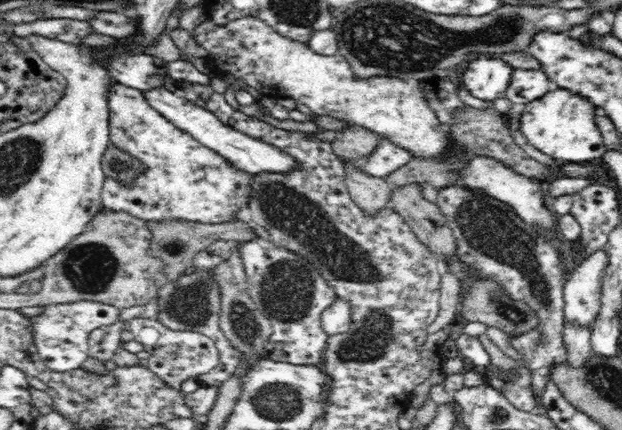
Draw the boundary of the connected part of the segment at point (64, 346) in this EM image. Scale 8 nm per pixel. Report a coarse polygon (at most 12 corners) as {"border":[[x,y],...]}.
{"border":[[94,300],[45,304],[31,318],[49,371],[81,368],[91,331],[120,308]]}

